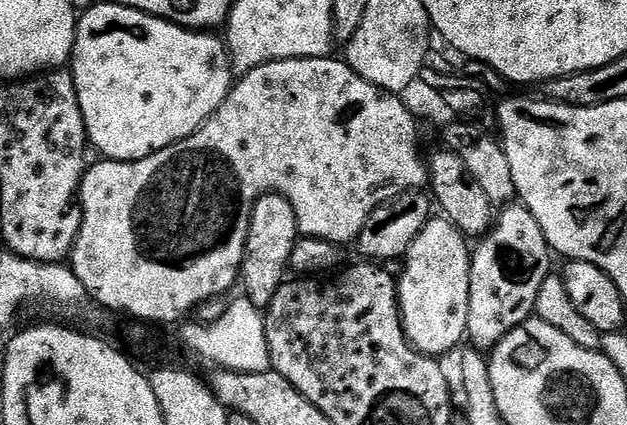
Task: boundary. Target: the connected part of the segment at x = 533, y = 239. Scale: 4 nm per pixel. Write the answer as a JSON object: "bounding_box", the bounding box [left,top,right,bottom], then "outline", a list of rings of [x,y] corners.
{"bounding_box":[467,201,554,353],"outline":[[[513,201],[495,216],[492,230],[475,244],[470,265],[470,313],[467,338],[481,353],[491,352],[518,325],[533,318],[542,281],[553,274],[554,252],[530,209]]]}

